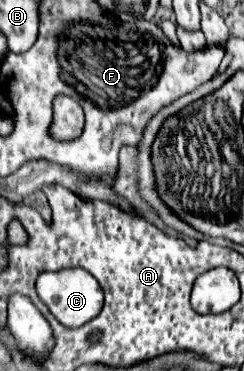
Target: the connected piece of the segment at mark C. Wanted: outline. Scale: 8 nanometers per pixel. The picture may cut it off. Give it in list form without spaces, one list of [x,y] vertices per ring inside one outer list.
[[[68,268],[60,272],[42,272],[36,280],[36,292],[38,298],[48,306],[48,310],[54,314],[54,318],[66,326],[66,328],[80,328],[88,320],[96,318],[100,314],[100,308],[104,304],[104,294],[100,284],[96,284],[96,278],[84,272],[82,268]]]

